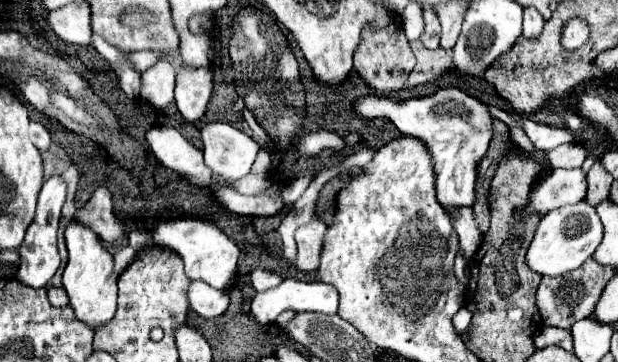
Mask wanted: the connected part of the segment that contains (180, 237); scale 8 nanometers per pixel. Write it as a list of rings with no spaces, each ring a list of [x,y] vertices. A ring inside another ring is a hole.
[[[178,217],[164,219],[154,227],[154,239],[158,239],[160,247],[168,247],[176,251],[184,261],[184,271],[188,277],[206,281],[216,289],[228,289],[236,275],[240,249],[232,239],[228,239],[212,221],[200,217]]]

